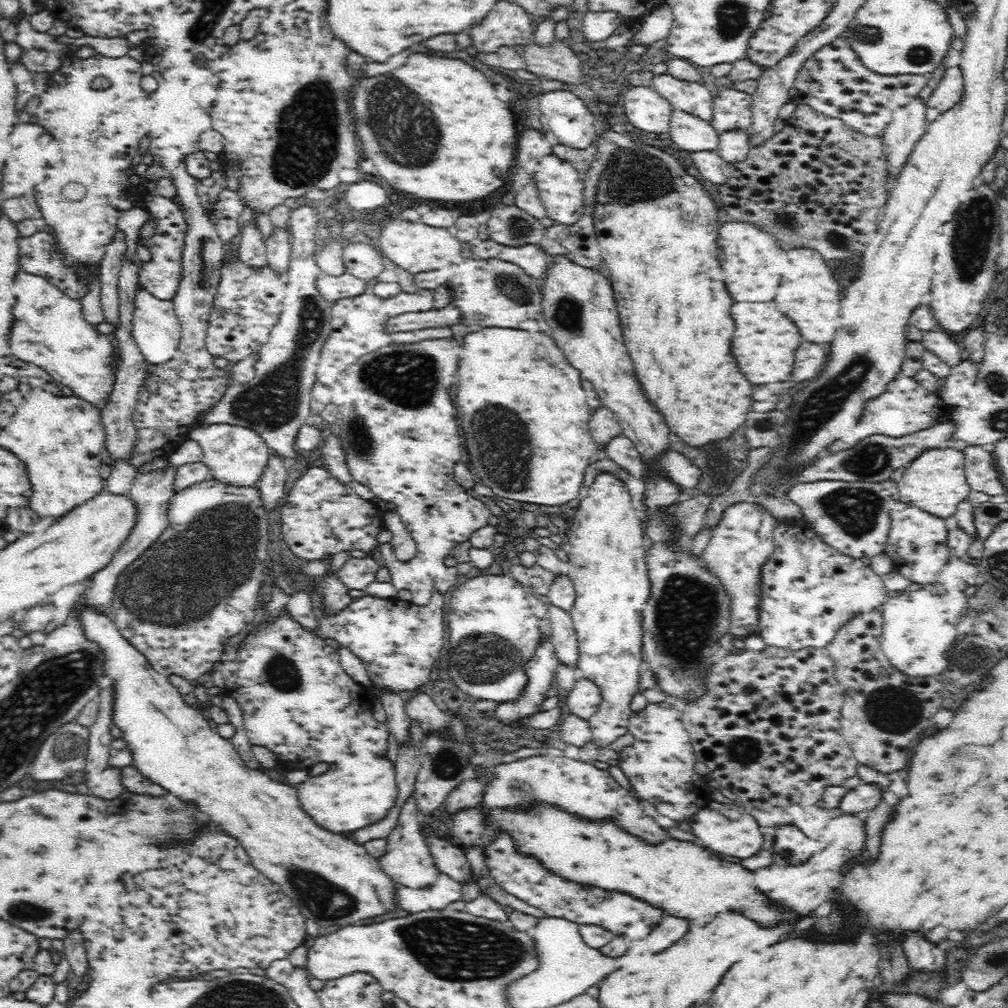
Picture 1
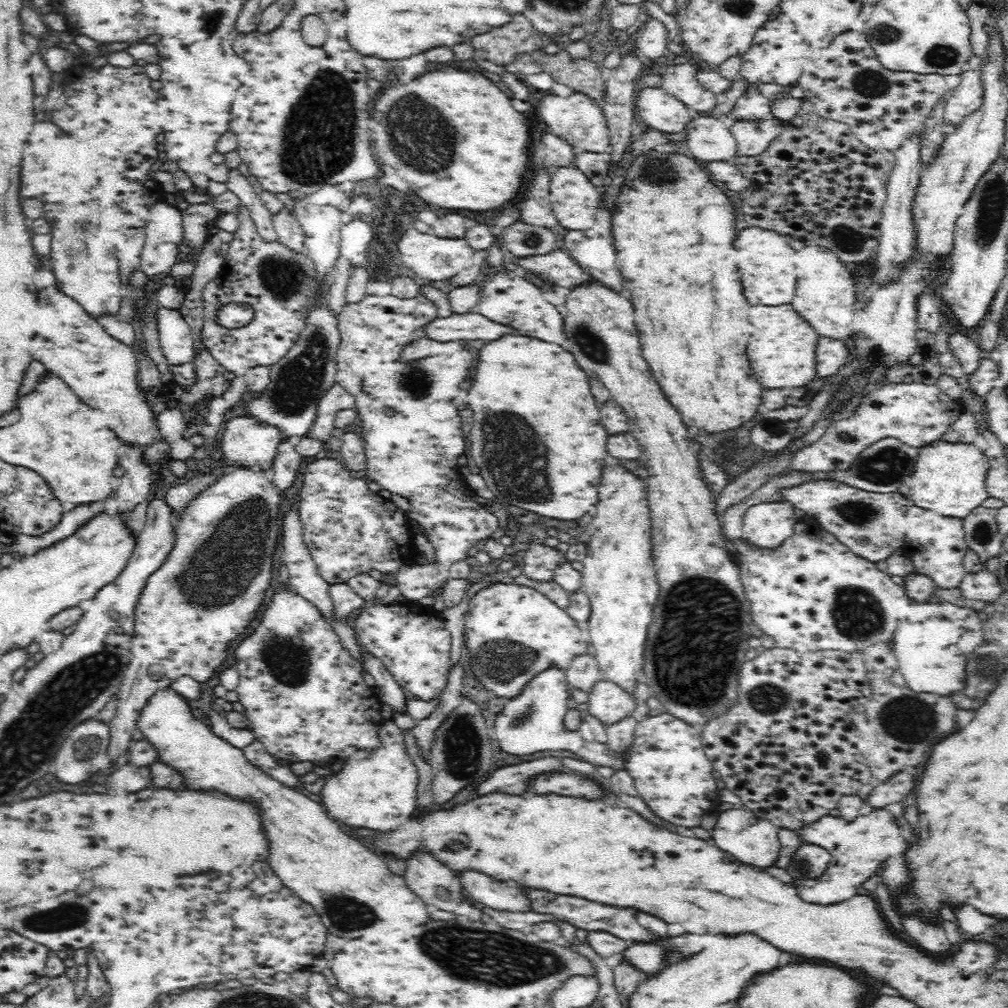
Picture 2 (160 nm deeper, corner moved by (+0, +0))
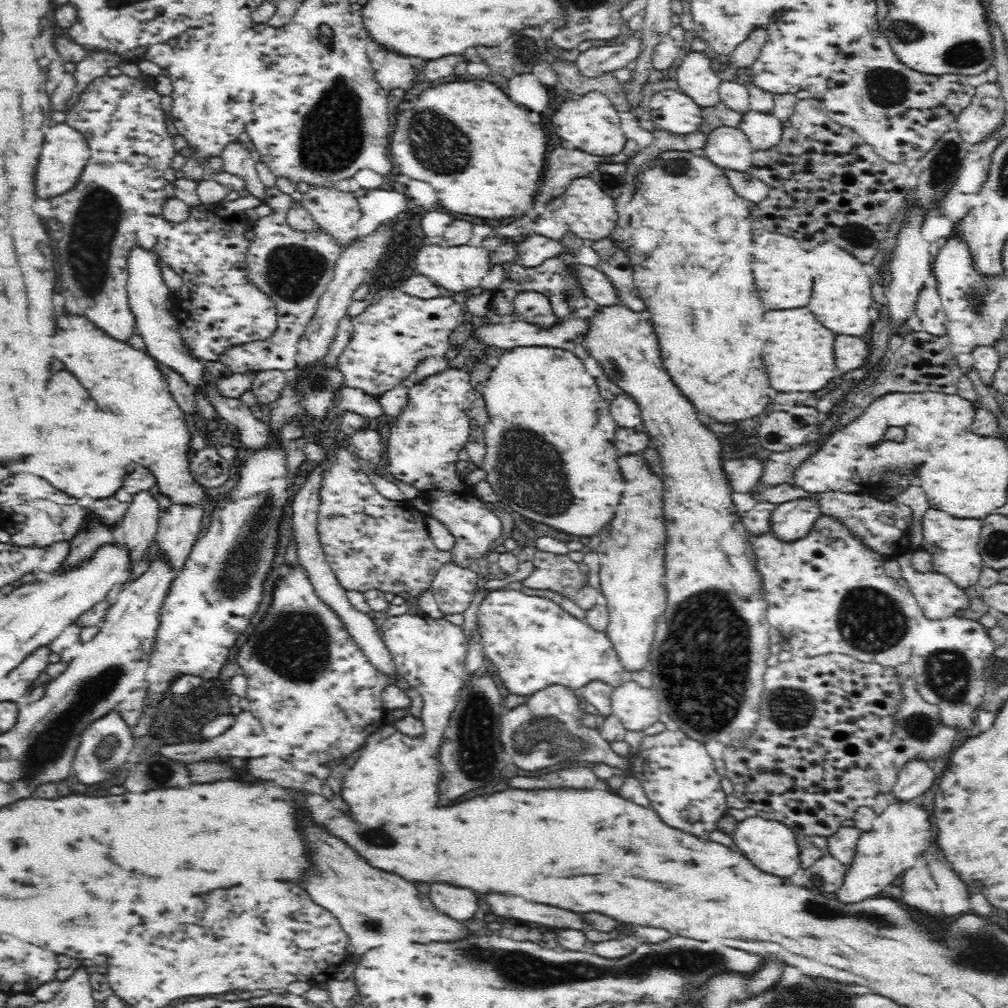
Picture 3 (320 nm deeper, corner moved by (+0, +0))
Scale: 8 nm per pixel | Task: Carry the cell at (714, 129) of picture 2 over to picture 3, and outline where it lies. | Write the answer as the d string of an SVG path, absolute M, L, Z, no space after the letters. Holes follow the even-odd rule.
M717 126L706 136L703 146L704 158L722 169L746 171L751 163L749 140L731 126Z

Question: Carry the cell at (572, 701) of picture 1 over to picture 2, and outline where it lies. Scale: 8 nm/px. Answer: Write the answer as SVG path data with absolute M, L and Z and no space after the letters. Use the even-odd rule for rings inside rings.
M604 679L595 682L587 692L586 712L605 725L632 715L636 701L618 685Z

